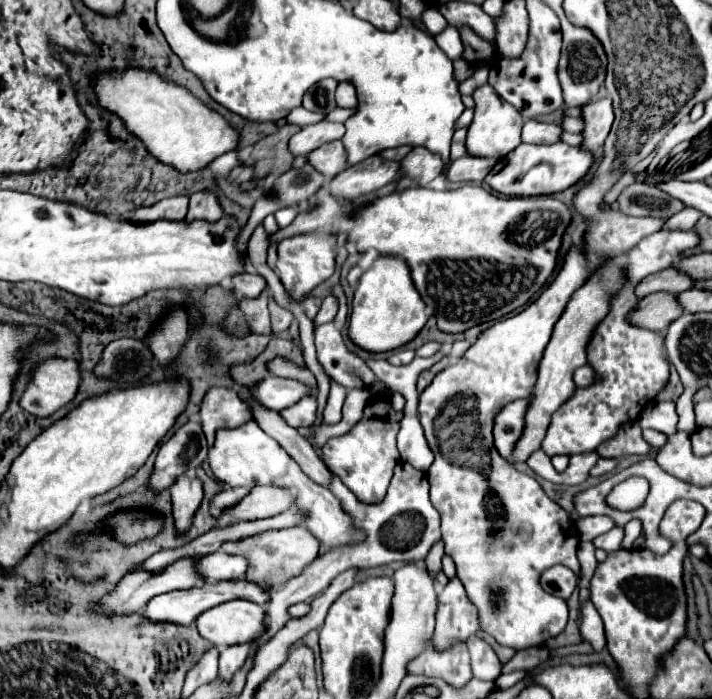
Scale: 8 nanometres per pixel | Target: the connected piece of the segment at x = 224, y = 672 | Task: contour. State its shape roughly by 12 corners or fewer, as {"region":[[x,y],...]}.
{"region":[[234,644],[220,652],[222,678],[230,678],[248,656],[248,644]]}

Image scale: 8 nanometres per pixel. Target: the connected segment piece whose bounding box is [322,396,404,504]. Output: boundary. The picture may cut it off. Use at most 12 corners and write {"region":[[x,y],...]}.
{"region":[[404,410],[364,416],[330,438],[322,460],[360,502],[384,498],[400,460]]}

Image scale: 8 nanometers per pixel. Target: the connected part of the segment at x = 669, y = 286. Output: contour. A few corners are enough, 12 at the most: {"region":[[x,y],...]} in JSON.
{"region":[[674,268],[650,274],[634,288],[636,298],[652,292],[680,294],[694,286]]}

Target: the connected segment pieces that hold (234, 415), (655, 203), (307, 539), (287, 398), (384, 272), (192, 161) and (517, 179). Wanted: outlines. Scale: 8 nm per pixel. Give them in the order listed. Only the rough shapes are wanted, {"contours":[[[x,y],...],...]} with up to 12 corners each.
{"contours":[[[210,388],[200,418],[208,446],[218,428],[254,412],[234,388]],[[630,184],[618,196],[628,216],[670,218],[684,204],[662,190]],[[302,524],[266,530],[220,550],[244,556],[244,574],[276,590],[316,560]],[[266,376],[248,390],[276,412],[308,394],[304,384]],[[378,256],[354,294],[352,342],[388,352],[426,324],[398,256]],[[142,70],[94,90],[150,154],[200,170],[236,130],[186,88]],[[520,144],[486,184],[504,196],[548,196],[586,176],[580,146]]]}

